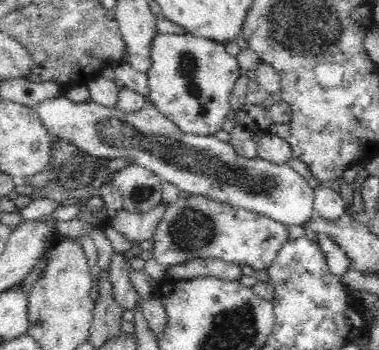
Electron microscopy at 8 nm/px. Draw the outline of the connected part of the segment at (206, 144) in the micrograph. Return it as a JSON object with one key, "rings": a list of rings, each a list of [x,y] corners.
{"rings":[[[142,73],[142,95],[145,104],[141,107],[141,110],[126,113],[116,106],[110,107],[97,104],[90,98],[84,102],[75,103],[64,97],[56,97],[56,99],[48,99],[48,101],[36,105],[36,112],[38,112],[40,119],[43,120],[43,124],[49,132],[68,138],[76,145],[82,146],[82,149],[86,152],[104,160],[129,159],[130,163],[150,170],[162,181],[173,183],[181,191],[223,201],[271,217],[287,226],[302,226],[308,218],[314,215],[314,188],[308,185],[308,180],[302,175],[298,174],[288,164],[276,165],[259,157],[246,159],[246,157],[242,157],[236,152],[229,142],[218,140],[214,135],[201,136],[182,131],[178,124],[170,120],[166,114],[160,112],[160,108],[154,104],[154,100],[150,96],[148,83],[147,73]]]}

